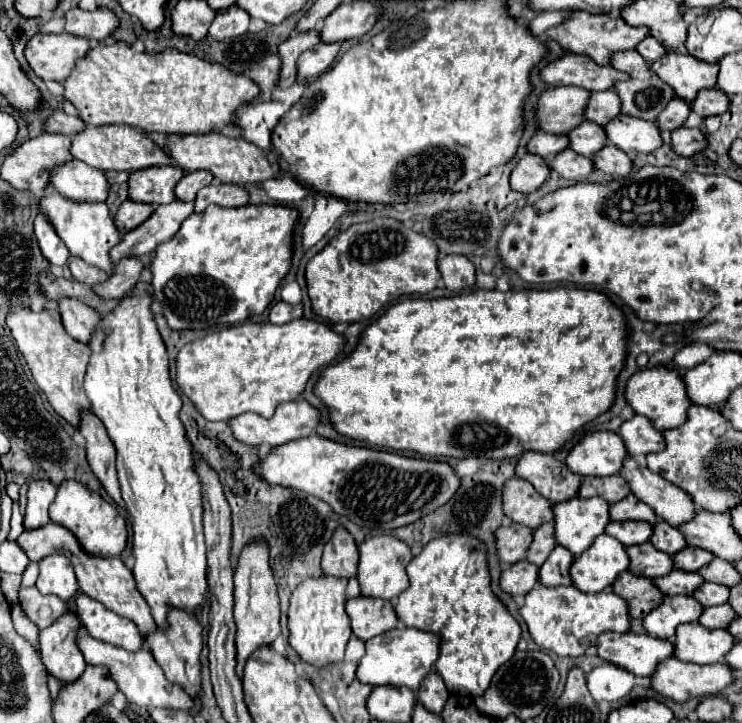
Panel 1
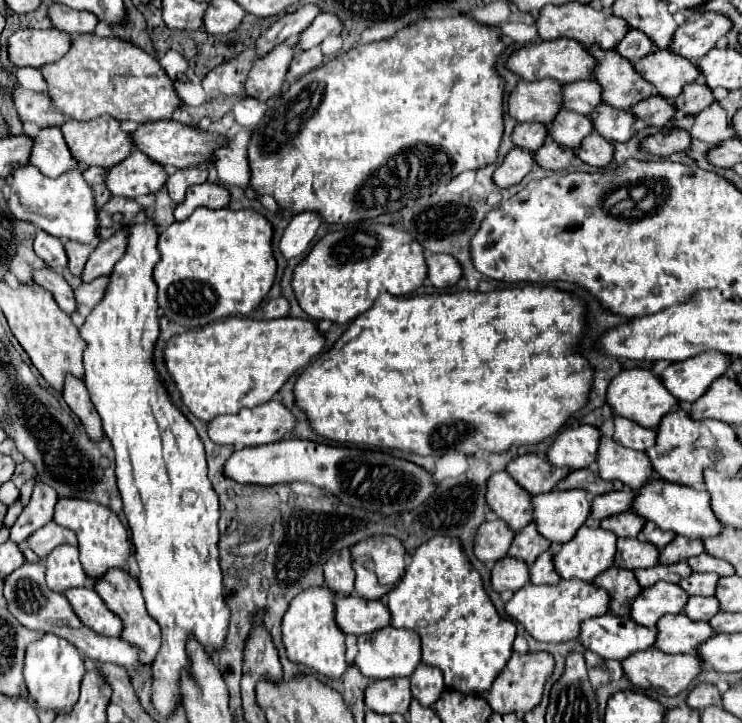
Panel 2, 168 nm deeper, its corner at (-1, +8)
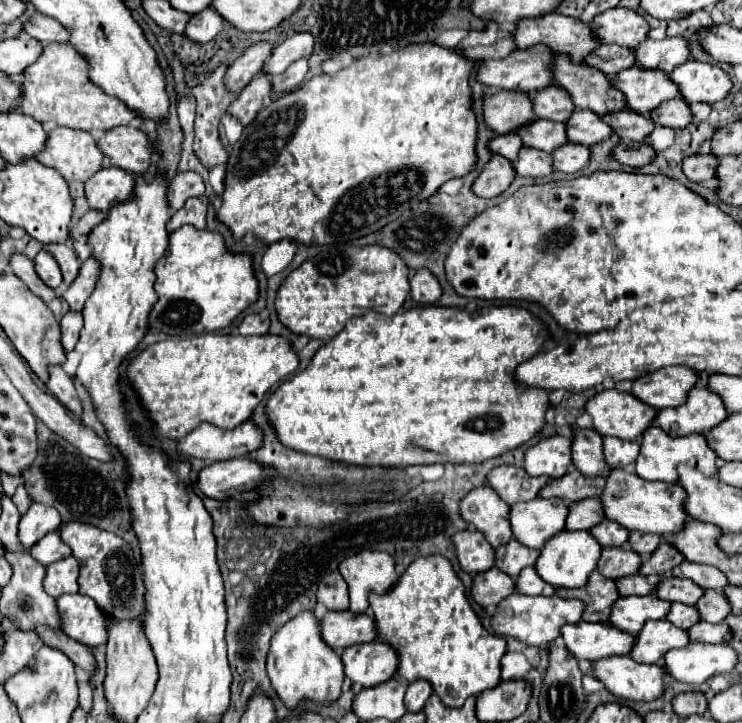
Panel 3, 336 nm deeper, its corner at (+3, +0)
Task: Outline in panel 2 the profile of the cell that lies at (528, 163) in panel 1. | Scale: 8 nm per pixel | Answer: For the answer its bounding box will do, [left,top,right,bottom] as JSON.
[493,148,535,188]

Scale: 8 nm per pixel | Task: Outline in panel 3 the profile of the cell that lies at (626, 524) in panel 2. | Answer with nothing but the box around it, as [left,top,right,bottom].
[589,520,629,548]

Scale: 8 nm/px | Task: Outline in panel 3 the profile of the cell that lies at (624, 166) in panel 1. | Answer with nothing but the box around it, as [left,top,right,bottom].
[553,142,589,174]

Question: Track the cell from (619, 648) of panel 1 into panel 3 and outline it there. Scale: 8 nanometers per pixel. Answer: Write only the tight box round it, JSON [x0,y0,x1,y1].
[561,620,633,660]

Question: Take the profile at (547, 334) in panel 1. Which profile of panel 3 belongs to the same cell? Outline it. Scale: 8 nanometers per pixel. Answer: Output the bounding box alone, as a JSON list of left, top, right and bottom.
[265,306,549,466]

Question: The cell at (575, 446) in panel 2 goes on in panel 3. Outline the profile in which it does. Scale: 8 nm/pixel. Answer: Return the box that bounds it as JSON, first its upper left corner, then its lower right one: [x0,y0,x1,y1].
[523,434,571,478]

